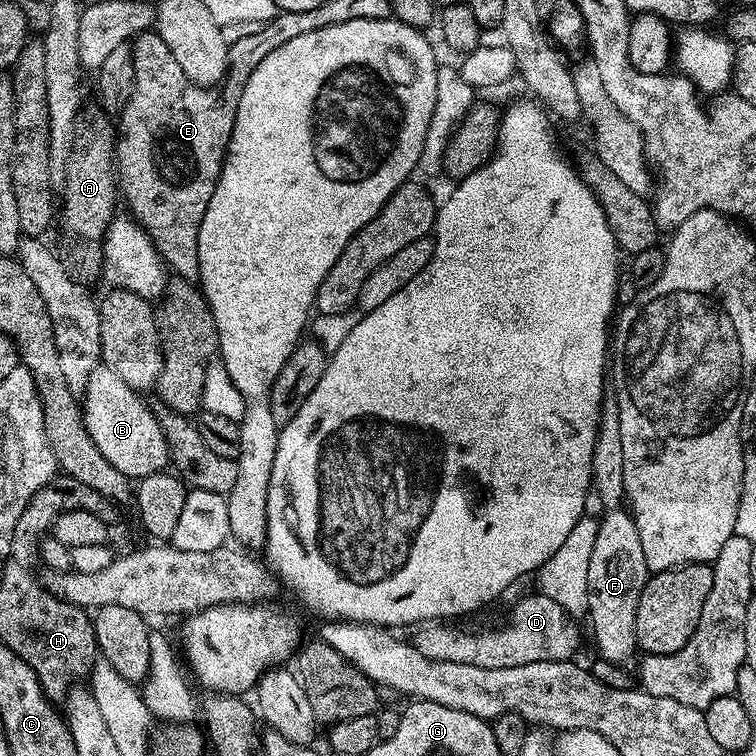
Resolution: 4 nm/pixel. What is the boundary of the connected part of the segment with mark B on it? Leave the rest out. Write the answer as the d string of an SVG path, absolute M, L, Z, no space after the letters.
M97 366L86 382L82 397L84 425L94 438L94 446L102 450L106 462L114 466L122 475L129 478L143 478L155 472L165 471L169 467L168 443L162 434L156 412L148 409L145 397L135 392L114 370Z

